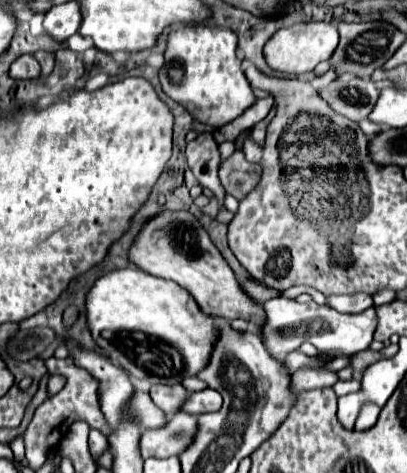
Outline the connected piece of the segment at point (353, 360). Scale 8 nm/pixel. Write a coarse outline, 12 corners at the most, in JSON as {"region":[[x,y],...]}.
{"region":[[365,350],[349,356],[353,378],[361,380],[369,364],[383,358],[383,352]]}

